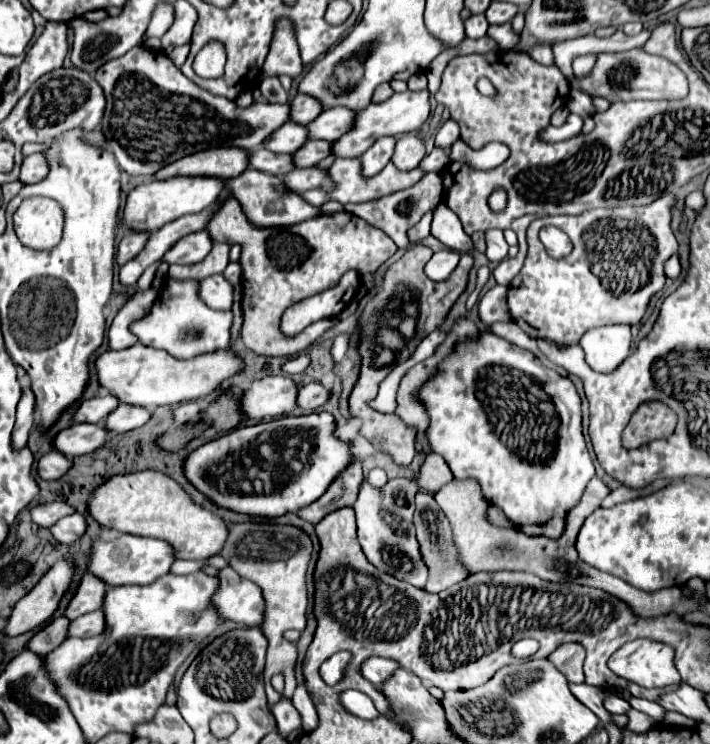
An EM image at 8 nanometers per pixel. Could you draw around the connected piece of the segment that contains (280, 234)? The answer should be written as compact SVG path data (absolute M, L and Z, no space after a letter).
M236 199L226 201L218 209L218 213L210 219L206 231L218 243L242 247L242 343L250 351L270 357L292 357L308 349L334 324L332 319L323 319L306 327L296 337L286 337L278 325L282 313L292 303L334 287L350 269L358 269L362 275L368 271L376 271L398 249L382 229L354 217L348 211L318 215L298 225L274 229L250 223Z

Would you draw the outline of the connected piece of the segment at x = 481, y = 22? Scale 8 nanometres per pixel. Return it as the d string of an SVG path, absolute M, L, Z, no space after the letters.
M472 15L470 19L464 21L464 27L466 27L466 37L480 39L488 31L488 21L486 21L484 15Z

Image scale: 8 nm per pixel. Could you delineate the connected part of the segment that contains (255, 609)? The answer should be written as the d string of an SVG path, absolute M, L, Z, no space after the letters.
M224 567L220 571L220 581L222 581L222 589L214 599L218 611L226 619L236 621L240 625L262 627L264 609L266 609L262 589L256 583L240 577L230 567Z

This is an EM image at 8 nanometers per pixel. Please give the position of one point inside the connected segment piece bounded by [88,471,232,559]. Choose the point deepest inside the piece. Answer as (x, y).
(148, 503)

